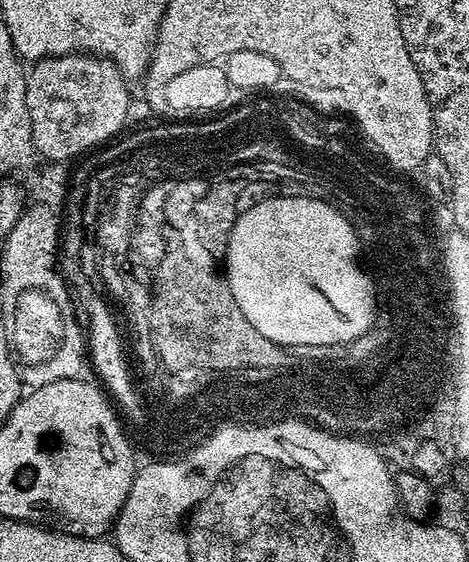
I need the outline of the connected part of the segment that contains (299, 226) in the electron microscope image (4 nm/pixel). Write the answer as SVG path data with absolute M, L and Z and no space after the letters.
M272 200L247 213L246 220L240 221L232 237L232 290L236 290L236 298L240 298L240 306L244 306L246 320L256 322L258 331L264 330L264 334L276 338L276 342L327 342L330 346L340 346L343 342L353 342L361 328L368 326L370 298L366 294L366 284L362 284L360 270L356 270L356 242L352 242L352 229L340 219L336 209L316 204L316 200Z

